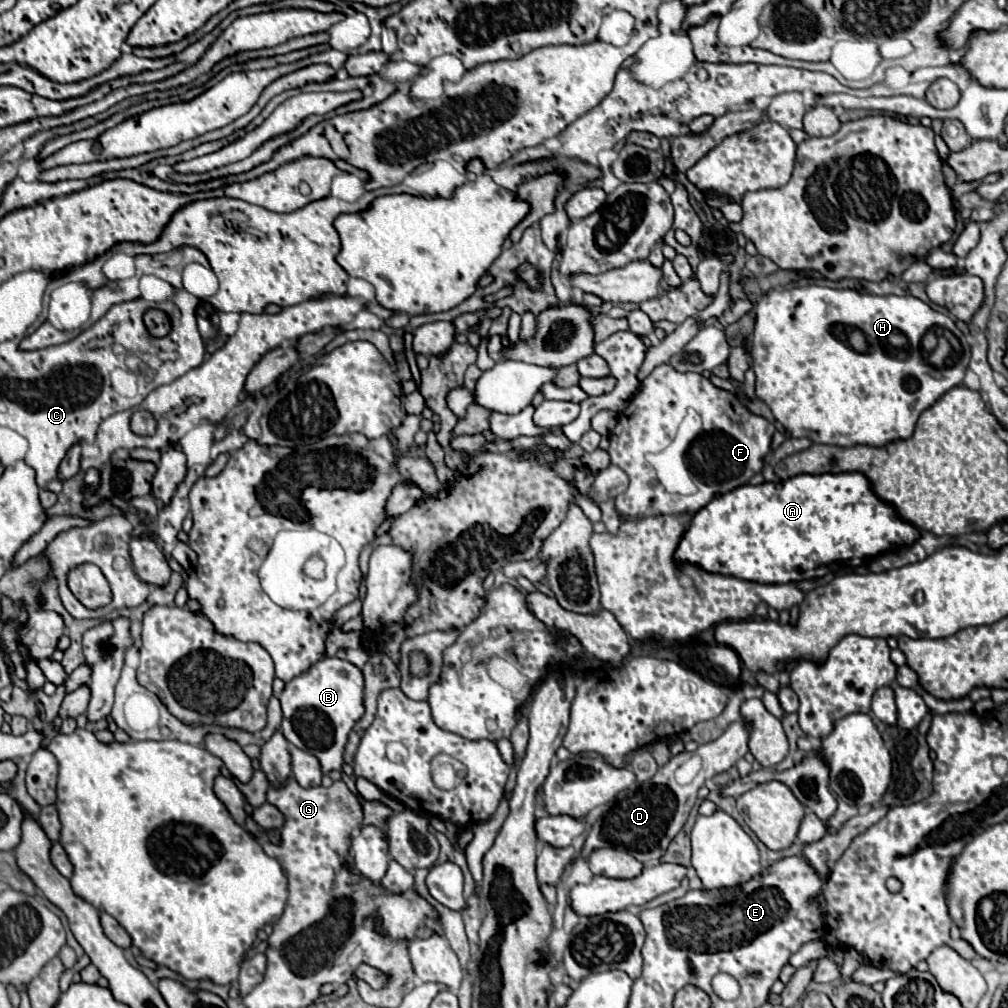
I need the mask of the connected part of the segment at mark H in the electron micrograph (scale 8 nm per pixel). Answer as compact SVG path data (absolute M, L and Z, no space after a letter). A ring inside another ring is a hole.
M806 285L806 287L792 287L784 289L778 287L774 291L768 291L764 297L756 303L756 329L752 339L752 361L754 361L754 373L756 373L756 395L770 407L774 417L790 431L792 437L810 437L812 443L828 443L838 447L852 447L852 445L874 445L882 447L894 439L906 439L914 433L916 421L924 409L934 405L948 389L962 383L968 363L970 363L970 345L966 341L966 335L956 327L956 321L950 315L944 315L940 311L934 311L928 303L912 297L912 295L872 295L872 293L858 293L850 289L830 289L830 287L818 287L818 285ZM930 329L950 329L958 337L958 347L950 351L950 357L946 359L944 367L930 365L922 355L922 337Z

